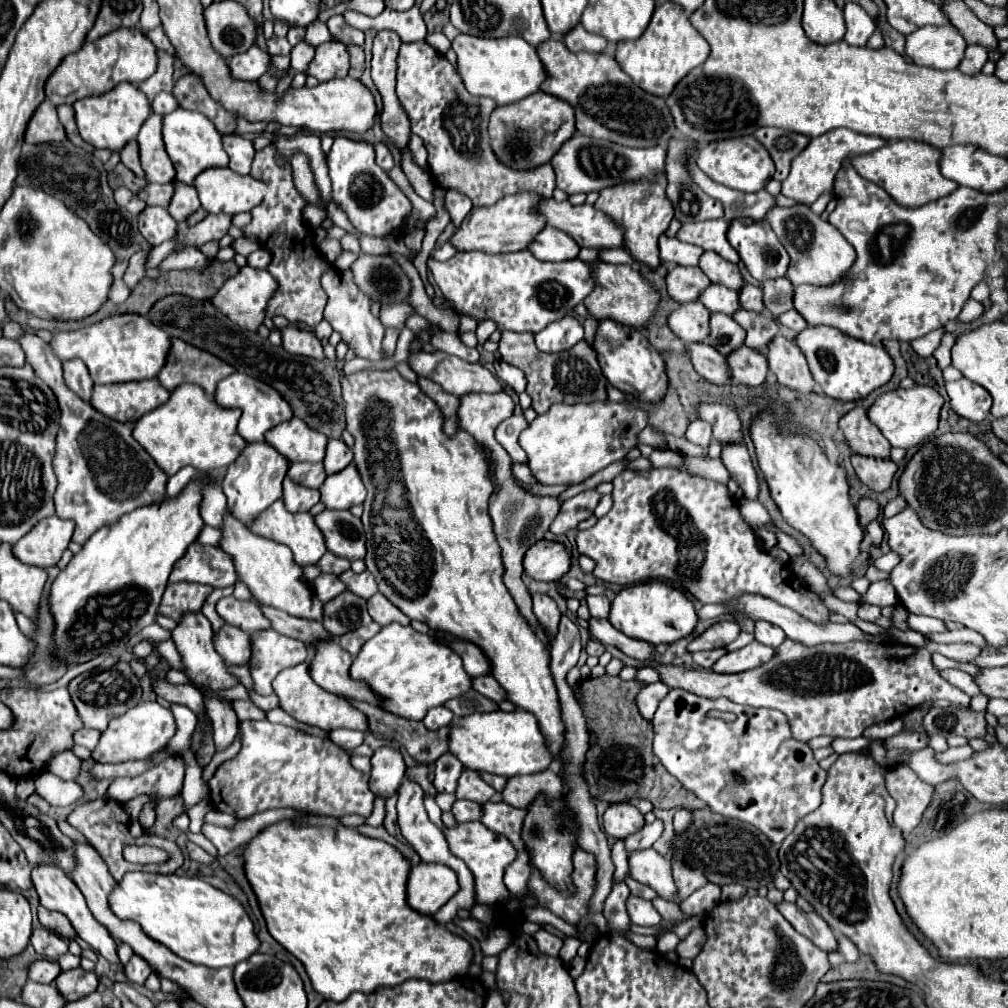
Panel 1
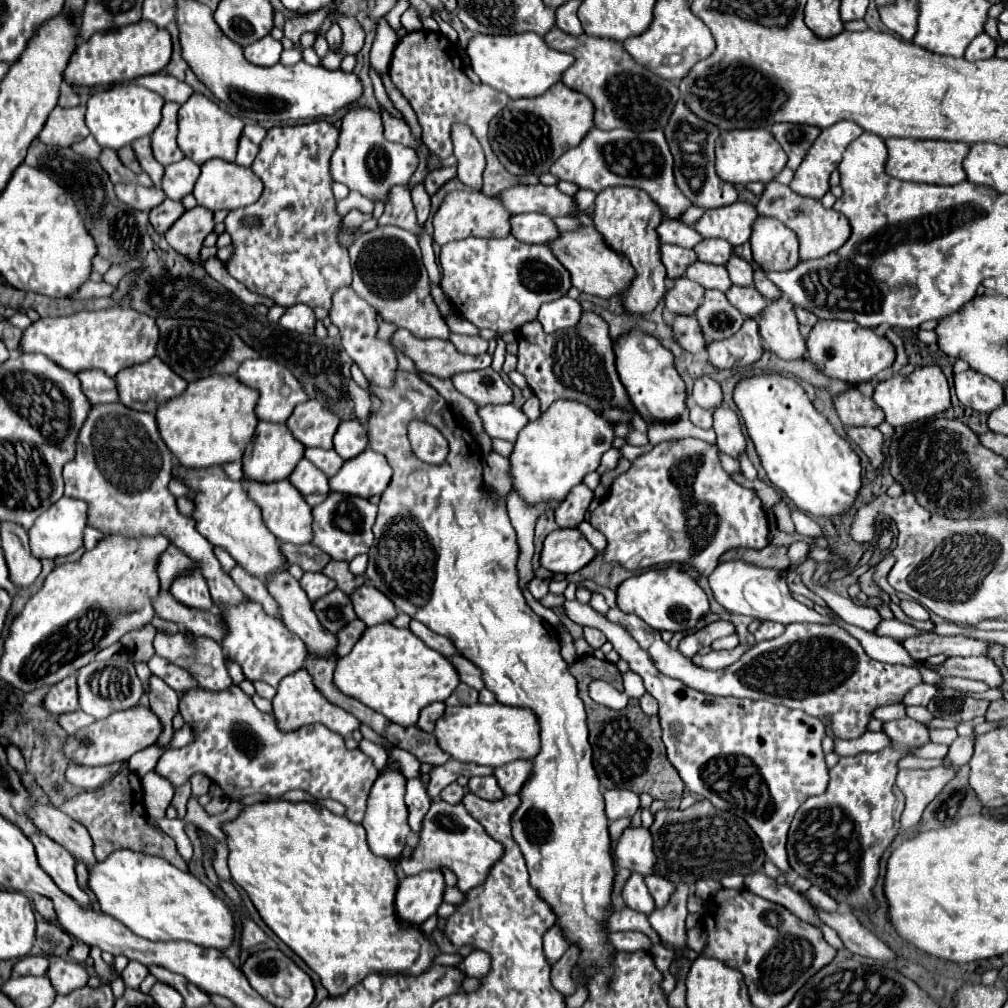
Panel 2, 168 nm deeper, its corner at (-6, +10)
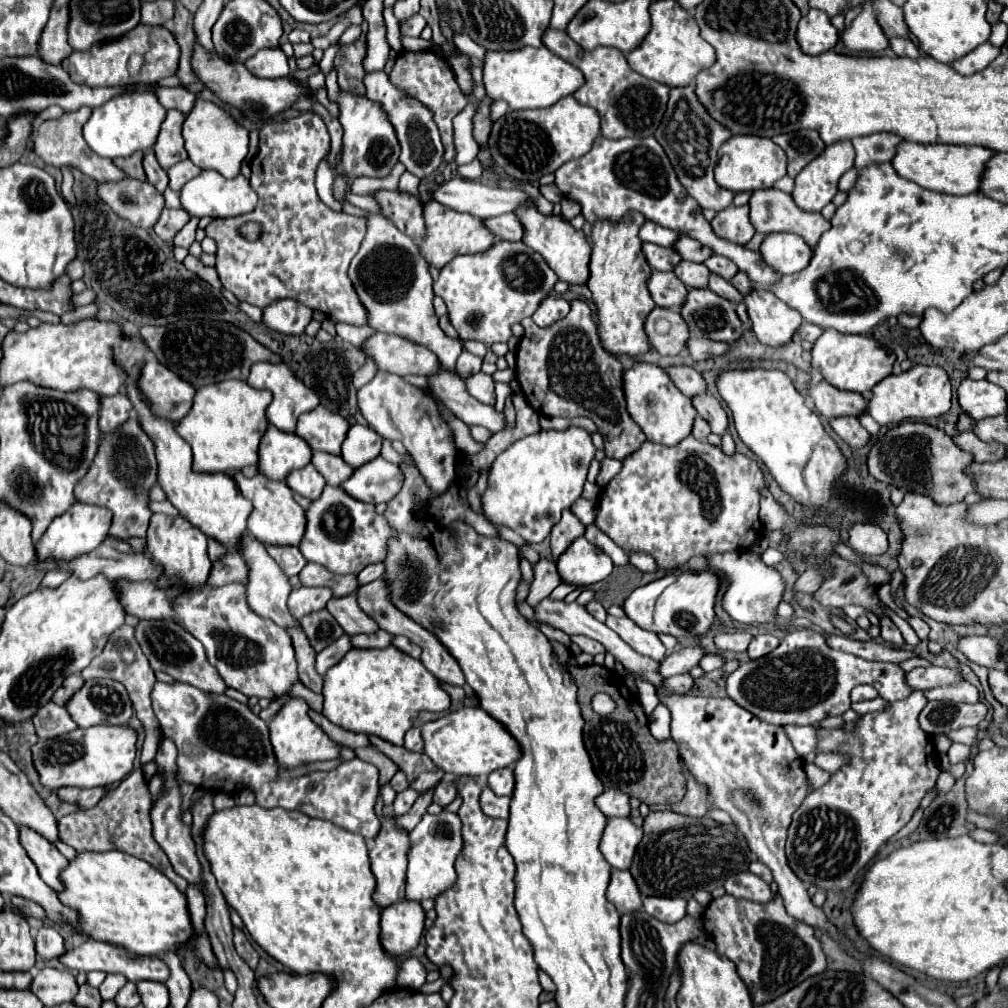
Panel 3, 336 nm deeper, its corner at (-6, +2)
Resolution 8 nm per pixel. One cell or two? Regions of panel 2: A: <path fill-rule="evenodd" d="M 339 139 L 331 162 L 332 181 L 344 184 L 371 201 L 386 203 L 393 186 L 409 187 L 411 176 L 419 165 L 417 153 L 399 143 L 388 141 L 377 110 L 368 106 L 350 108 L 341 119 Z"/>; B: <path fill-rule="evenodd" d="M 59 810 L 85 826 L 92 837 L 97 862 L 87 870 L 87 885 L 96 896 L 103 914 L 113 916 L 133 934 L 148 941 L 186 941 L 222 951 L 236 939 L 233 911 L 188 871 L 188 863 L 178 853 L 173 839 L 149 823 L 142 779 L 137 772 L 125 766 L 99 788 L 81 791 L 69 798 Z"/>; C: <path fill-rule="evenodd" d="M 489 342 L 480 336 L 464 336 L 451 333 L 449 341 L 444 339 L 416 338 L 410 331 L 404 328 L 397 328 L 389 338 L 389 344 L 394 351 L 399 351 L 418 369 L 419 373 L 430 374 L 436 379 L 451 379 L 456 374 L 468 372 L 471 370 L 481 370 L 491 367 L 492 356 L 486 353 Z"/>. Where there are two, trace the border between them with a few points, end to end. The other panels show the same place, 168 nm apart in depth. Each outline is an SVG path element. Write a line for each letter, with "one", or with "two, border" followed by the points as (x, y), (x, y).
A: one
B: two, border (97, 861), (114, 849), (127, 848), (159, 855), (174, 866), (187, 871)
C: two, border (449, 340), (462, 353), (485, 353)

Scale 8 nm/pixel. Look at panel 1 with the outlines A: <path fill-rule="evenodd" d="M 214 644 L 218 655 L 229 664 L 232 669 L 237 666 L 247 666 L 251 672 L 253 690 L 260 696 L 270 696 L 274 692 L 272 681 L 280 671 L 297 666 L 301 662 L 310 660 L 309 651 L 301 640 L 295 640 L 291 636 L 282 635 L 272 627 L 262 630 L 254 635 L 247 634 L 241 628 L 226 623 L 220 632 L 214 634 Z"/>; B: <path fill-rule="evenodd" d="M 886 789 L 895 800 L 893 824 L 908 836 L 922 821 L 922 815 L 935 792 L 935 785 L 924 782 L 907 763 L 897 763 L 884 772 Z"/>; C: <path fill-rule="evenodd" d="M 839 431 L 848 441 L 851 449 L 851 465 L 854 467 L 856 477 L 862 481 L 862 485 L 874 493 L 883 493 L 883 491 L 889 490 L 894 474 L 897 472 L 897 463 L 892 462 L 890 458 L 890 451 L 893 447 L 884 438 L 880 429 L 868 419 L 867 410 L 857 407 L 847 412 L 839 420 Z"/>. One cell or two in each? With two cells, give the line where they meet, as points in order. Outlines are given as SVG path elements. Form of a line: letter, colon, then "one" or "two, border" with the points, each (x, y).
A: two, border (251, 635), (252, 666), (250, 669)
B: one
C: two, border (851, 453), (871, 457), (890, 460)

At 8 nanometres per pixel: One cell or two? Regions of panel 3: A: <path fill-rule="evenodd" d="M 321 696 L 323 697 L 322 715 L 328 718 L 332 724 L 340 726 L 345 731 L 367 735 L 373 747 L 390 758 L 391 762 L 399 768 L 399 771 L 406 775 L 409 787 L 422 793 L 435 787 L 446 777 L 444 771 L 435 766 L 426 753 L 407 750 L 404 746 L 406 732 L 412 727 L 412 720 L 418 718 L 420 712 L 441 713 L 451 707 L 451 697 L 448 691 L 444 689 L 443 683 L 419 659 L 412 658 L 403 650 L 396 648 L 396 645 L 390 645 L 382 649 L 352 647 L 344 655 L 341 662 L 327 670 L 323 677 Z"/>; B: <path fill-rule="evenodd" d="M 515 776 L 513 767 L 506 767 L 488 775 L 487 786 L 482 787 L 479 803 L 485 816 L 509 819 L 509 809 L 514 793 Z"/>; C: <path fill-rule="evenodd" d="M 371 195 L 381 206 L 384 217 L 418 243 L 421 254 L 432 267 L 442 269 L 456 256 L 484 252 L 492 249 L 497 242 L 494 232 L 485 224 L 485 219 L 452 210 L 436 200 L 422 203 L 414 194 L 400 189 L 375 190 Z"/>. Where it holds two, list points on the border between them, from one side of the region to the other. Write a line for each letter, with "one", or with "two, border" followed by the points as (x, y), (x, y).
A: two, border (368, 736), (374, 734), (394, 744), (403, 745)
B: two, border (487, 784), (497, 795), (507, 795), (510, 797)
C: two, border (423, 203), (426, 237), (418, 244)

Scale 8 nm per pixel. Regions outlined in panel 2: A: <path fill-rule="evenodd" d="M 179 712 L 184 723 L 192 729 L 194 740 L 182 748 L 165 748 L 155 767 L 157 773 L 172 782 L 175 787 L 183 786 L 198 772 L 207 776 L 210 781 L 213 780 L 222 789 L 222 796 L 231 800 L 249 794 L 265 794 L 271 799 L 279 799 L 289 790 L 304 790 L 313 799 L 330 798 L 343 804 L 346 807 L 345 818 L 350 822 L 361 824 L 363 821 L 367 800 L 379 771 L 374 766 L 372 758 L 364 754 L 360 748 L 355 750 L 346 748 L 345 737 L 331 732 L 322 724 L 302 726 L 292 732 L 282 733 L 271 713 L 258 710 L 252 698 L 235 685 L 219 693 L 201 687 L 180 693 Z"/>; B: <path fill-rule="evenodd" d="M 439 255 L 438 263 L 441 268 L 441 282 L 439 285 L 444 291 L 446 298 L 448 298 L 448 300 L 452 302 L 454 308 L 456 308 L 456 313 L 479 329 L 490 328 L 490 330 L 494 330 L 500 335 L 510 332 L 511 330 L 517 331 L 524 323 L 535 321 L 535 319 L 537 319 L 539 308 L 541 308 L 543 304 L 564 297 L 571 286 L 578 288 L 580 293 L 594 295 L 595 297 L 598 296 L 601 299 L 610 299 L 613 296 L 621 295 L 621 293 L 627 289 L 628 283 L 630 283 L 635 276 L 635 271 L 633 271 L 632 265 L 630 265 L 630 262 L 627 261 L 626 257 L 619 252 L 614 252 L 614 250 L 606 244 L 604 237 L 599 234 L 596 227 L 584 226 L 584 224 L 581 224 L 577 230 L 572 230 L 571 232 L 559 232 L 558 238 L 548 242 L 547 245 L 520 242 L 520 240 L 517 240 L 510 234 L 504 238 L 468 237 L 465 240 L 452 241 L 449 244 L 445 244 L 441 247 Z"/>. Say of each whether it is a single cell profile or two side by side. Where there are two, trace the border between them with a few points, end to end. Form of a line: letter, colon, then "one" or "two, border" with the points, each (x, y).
A: one
B: two, border (547, 244), (569, 275), (571, 285)

